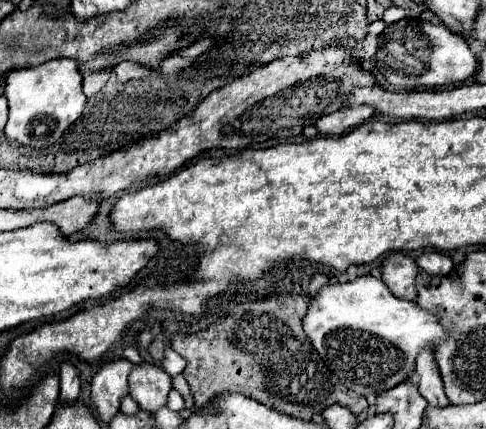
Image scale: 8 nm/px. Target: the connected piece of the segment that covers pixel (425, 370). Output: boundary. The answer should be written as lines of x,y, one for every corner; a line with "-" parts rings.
423,351
417,357
417,379
419,379
419,393
427,399
429,407
447,407
451,405
443,393
443,381
439,375
439,367
433,359
433,353

